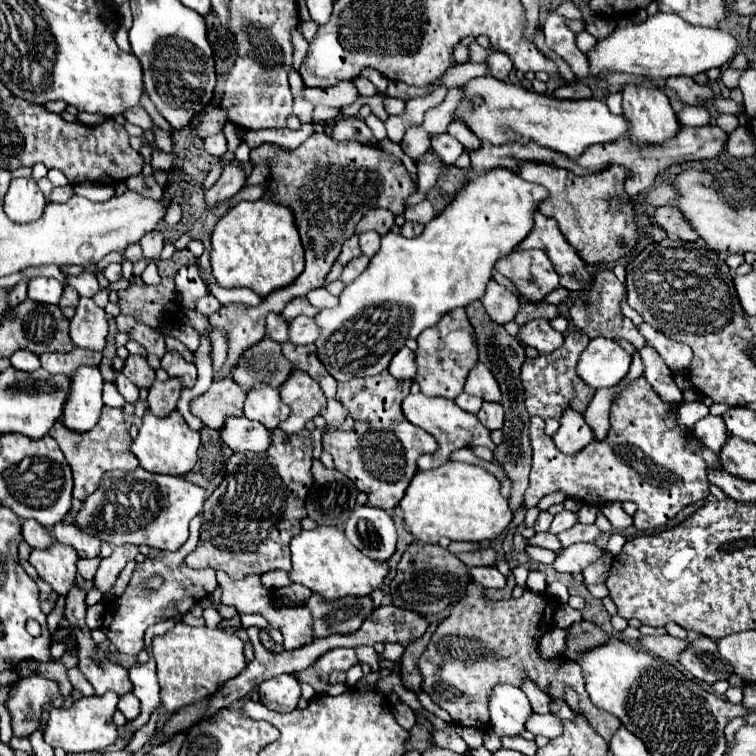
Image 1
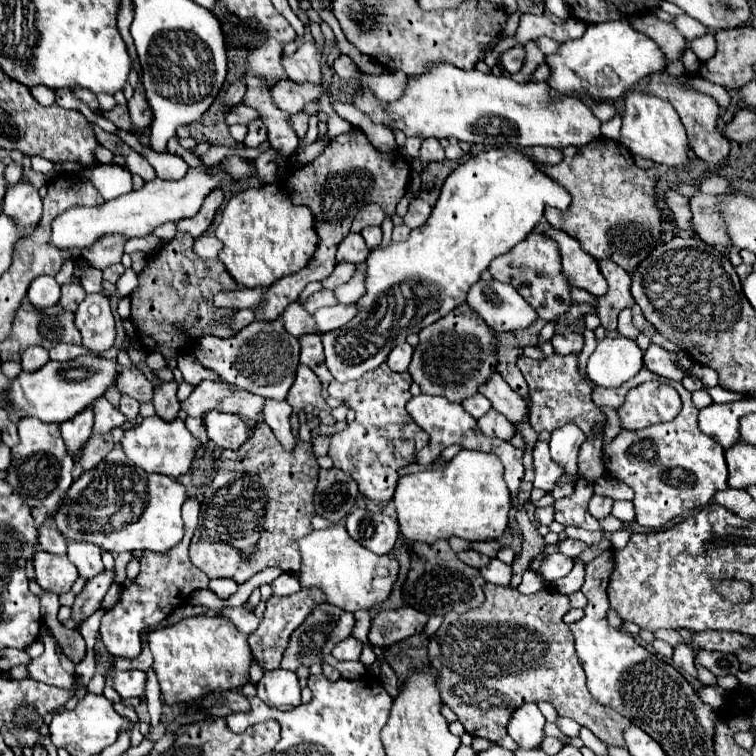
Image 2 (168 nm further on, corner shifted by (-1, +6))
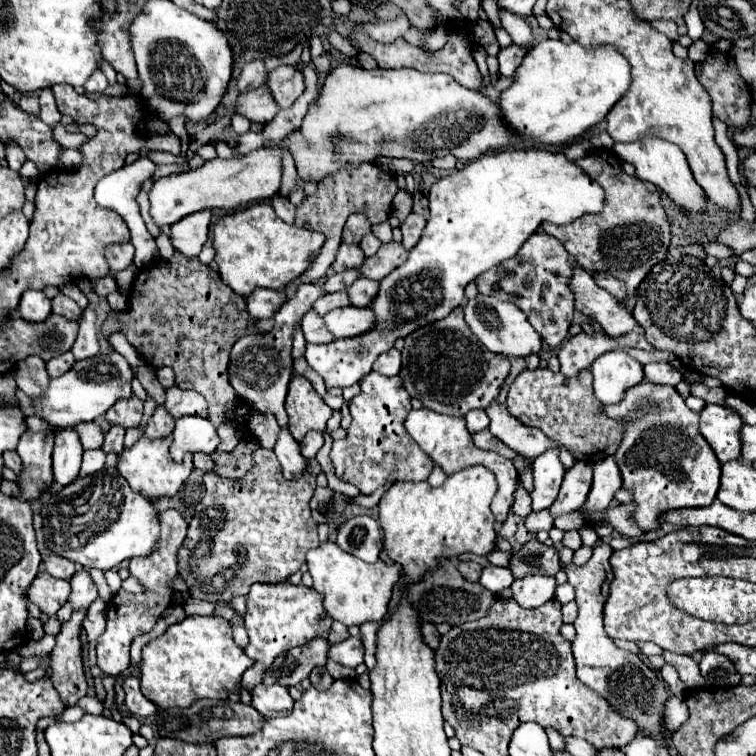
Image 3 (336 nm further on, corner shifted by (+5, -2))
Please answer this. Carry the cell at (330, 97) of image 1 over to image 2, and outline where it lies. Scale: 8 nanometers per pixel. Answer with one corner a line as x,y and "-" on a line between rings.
282,79
272,85
272,101
278,109
286,113
298,113
306,103
316,101
320,93
320,85
298,85
288,79

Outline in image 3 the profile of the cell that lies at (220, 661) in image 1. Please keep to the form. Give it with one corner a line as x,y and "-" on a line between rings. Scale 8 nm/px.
190,615
168,627
142,649
140,687
142,693
160,709
188,707
192,701
204,697
226,699
230,693
240,689
242,673
252,665
254,661
232,641
232,629
226,619
216,615

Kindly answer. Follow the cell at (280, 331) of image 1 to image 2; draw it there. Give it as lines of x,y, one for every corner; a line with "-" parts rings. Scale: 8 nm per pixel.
290,303
282,315
282,321
284,321
284,327
290,335
294,337
300,337
300,335
306,335
306,333
316,333
316,335
322,335
318,331
318,325
314,321
314,317
300,305
300,303

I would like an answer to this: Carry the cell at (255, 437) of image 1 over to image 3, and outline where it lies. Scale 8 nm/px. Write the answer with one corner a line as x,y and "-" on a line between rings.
180,417
174,427
172,457
182,459
184,453
212,453
220,445
216,427
204,417

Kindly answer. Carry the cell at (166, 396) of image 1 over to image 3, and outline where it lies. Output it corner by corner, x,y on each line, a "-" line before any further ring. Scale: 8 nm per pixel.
158,405
154,415
150,417
150,421
146,425
144,435
146,437
168,437
172,433
172,429
174,429
174,423
176,423
176,419
170,417
168,409
164,405

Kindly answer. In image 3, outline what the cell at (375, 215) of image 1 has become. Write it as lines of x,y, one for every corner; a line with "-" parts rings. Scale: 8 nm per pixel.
360,213
352,215
346,221
342,241
346,241
346,243
360,243
360,239
370,231
370,227
372,227
372,223
368,221
368,217
364,217

